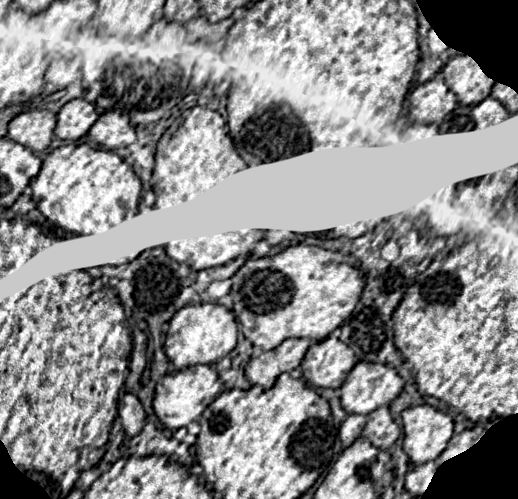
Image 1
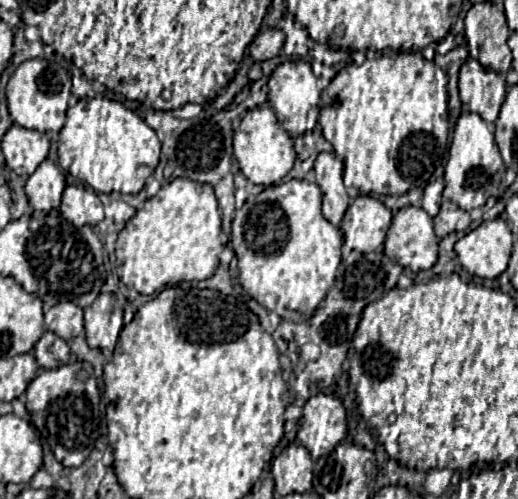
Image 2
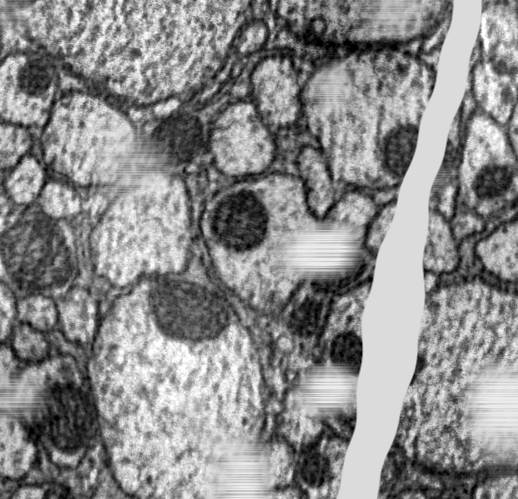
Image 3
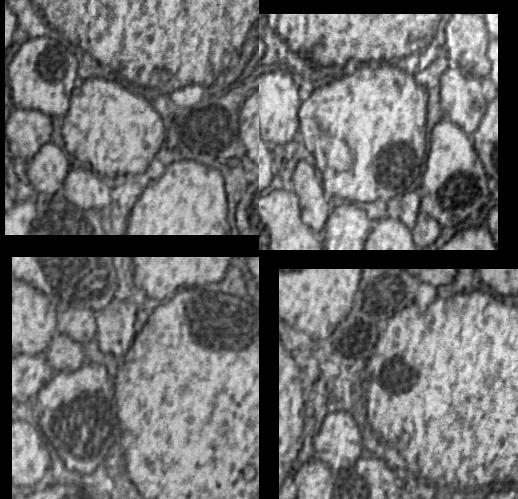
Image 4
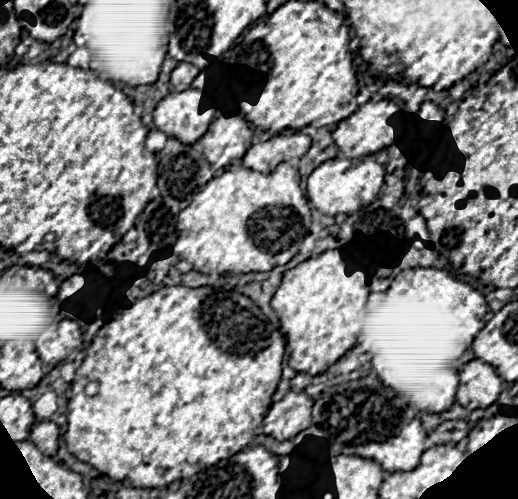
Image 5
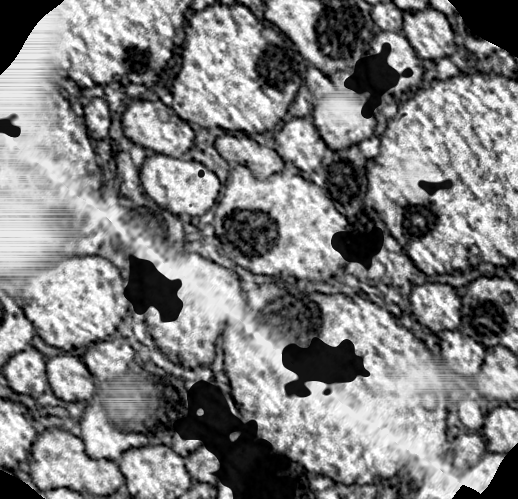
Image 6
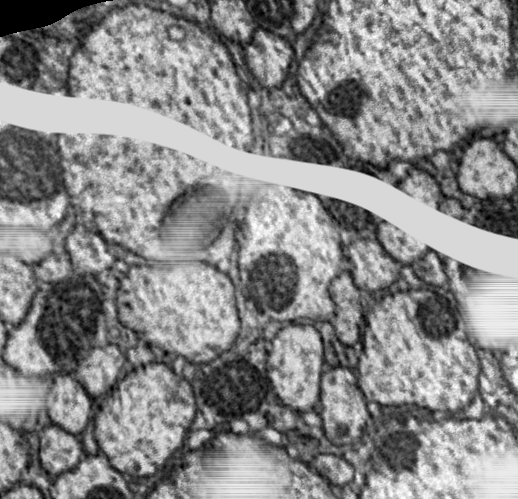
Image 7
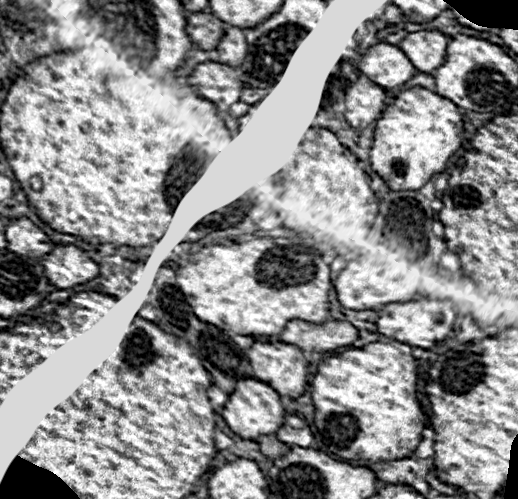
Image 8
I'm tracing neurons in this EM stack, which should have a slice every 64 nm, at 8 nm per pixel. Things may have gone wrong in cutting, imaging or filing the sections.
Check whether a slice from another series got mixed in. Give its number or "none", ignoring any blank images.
none

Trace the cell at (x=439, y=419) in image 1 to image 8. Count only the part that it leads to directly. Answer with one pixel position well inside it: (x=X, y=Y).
(x=239, y=485)

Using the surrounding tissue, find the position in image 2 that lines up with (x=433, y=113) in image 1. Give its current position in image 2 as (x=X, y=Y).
(x=302, y=467)

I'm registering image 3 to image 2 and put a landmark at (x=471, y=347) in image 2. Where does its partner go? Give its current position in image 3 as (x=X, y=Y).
(x=493, y=352)

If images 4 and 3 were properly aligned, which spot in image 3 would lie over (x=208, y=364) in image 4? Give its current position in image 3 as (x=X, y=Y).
(x=179, y=353)

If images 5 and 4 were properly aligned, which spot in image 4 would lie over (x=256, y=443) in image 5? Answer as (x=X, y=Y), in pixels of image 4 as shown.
(x=112, y=368)

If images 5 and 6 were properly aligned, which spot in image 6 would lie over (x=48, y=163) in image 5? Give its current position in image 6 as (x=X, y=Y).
(x=478, y=176)

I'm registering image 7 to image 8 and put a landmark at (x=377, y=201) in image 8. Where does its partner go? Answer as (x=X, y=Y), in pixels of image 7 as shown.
(x=198, y=364)

